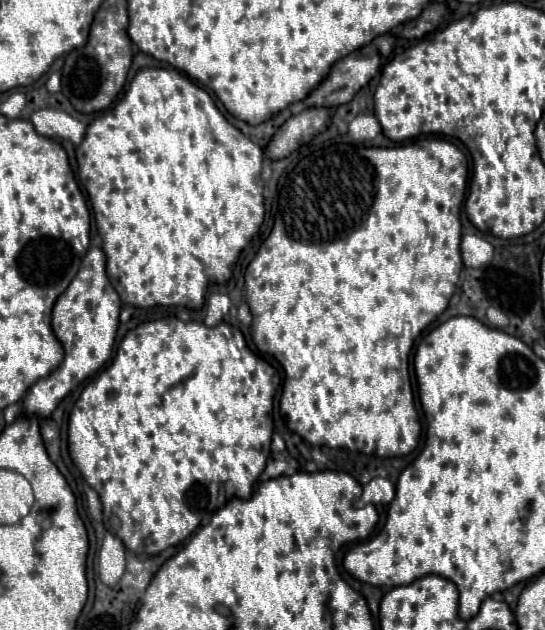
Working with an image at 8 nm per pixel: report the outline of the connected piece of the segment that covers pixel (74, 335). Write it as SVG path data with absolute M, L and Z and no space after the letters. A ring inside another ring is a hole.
M100 247L88 249L76 277L72 279L68 289L58 297L52 309L52 329L64 347L64 361L48 377L32 385L24 399L24 411L28 415L36 413L48 417L70 389L80 385L88 375L96 373L110 359L118 329L120 307L120 297L106 277L104 251Z

